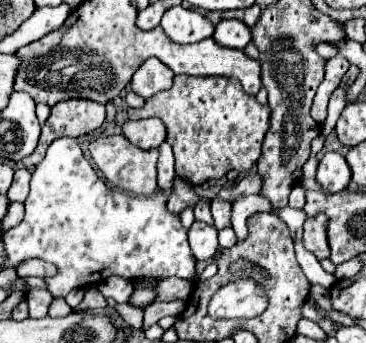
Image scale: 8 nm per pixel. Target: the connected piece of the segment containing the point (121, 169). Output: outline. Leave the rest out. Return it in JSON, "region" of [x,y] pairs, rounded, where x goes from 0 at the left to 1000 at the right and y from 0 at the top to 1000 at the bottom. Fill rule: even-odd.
{"region":[[[287,397],[249,414],[249,461],[260,466],[265,490],[287,507],[287,519],[342,560],[363,566],[418,566],[429,554],[429,455],[434,443],[385,437],[363,426],[342,397]]]}

